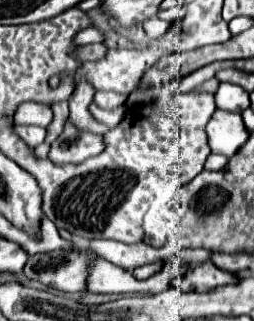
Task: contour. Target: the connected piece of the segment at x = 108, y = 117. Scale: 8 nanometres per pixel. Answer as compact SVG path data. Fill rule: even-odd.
M91 103L89 111L91 111L91 115L93 115L99 123L105 123L107 127L115 127L115 125L119 125L121 119L123 119L123 115L125 115L125 109L123 109L123 107L117 107L117 109L113 109L113 111L107 111L107 109L97 107L95 103Z

